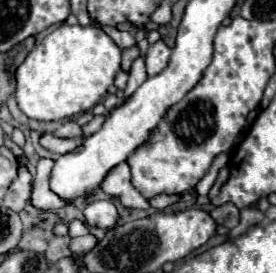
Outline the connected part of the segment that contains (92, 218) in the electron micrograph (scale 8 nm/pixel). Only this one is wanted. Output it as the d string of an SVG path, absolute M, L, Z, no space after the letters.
M96 200L96 202L90 202L86 206L84 220L86 220L88 226L112 228L118 222L118 212L116 212L116 206L110 200Z

